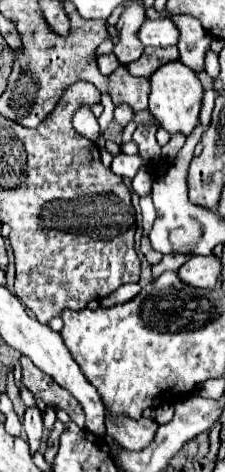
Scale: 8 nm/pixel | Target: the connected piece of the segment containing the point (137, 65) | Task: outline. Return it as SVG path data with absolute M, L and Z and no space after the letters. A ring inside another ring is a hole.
M170 46L170 48L144 48L142 56L134 62L128 64L128 70L140 76L150 76L154 74L162 64L168 64L172 60L178 60L178 48ZM150 72L150 74L144 74Z

